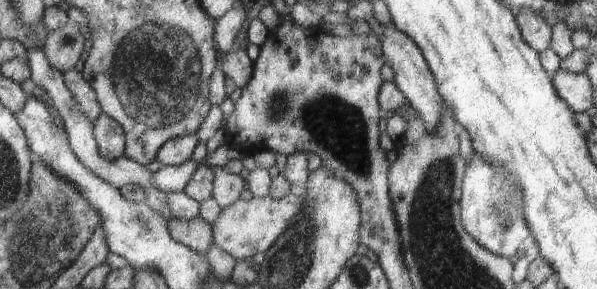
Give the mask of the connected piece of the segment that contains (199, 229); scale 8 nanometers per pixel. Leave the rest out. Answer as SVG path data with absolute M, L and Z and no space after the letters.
M174 217L171 225L172 236L177 241L183 242L200 254L206 255L208 247L214 244L211 225L202 217L195 219L179 219Z

